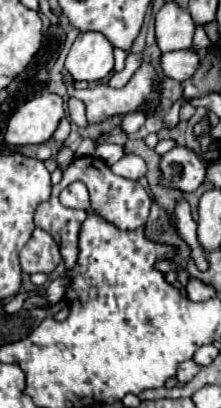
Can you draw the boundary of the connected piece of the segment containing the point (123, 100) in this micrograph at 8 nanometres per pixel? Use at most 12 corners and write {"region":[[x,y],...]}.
{"region":[[147,64],[121,90],[99,84],[67,92],[87,104],[87,120],[151,110],[159,102],[159,78]]}

